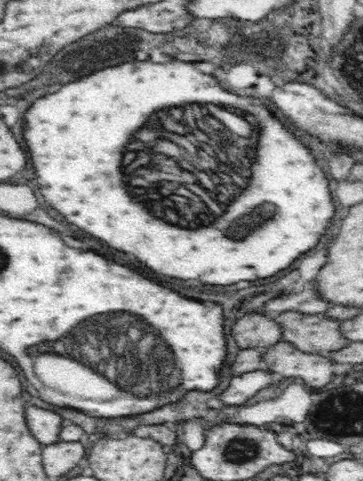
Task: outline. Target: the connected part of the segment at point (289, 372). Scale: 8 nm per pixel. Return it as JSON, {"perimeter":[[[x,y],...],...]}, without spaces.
{"perimeter":[[[281,340],[263,350],[265,366],[285,378],[301,378],[305,384],[321,388],[333,378],[333,354],[302,352]]]}

